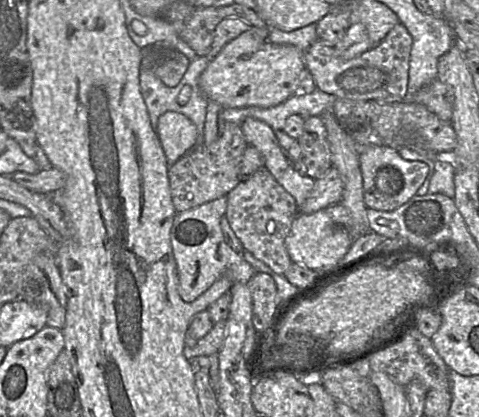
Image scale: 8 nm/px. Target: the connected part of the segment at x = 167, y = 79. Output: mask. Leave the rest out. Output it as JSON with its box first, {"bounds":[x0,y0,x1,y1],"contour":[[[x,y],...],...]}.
{"bounds":[142,45,190,86],"contour":[[[148,45],[142,49],[142,69],[149,69],[166,86],[176,86],[190,63],[182,53],[161,45]]]}

